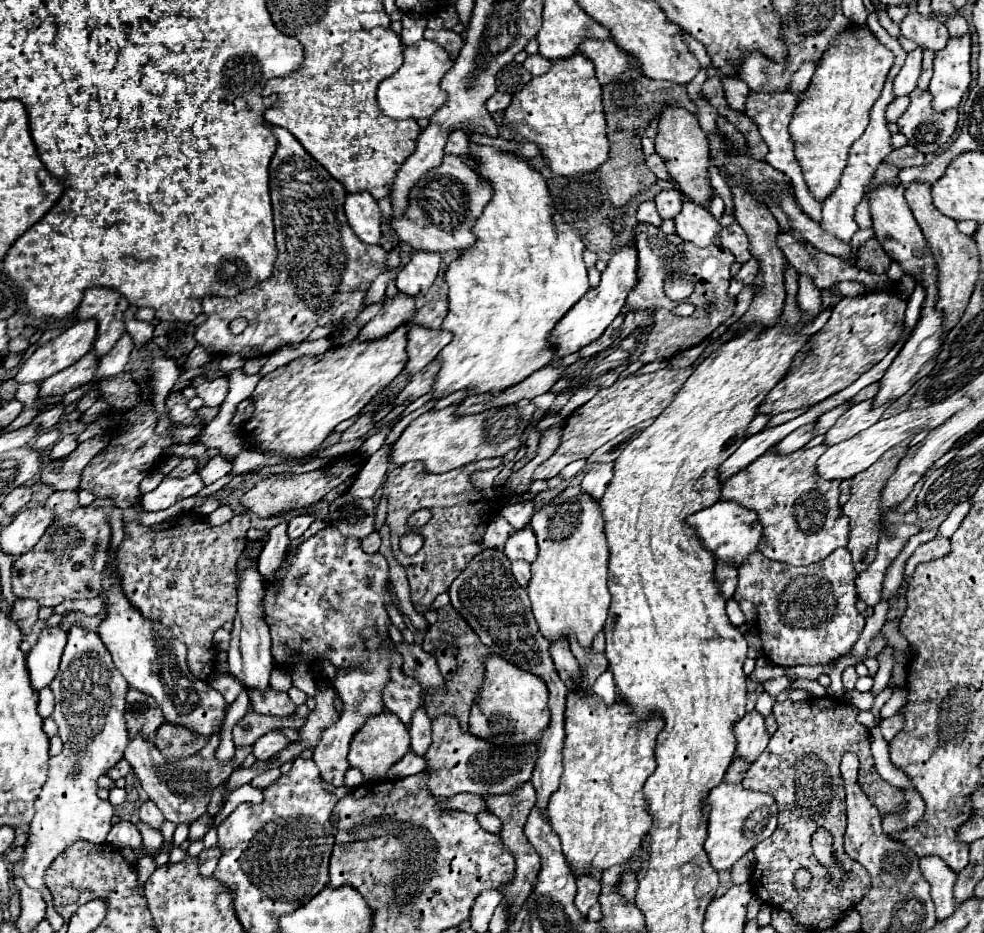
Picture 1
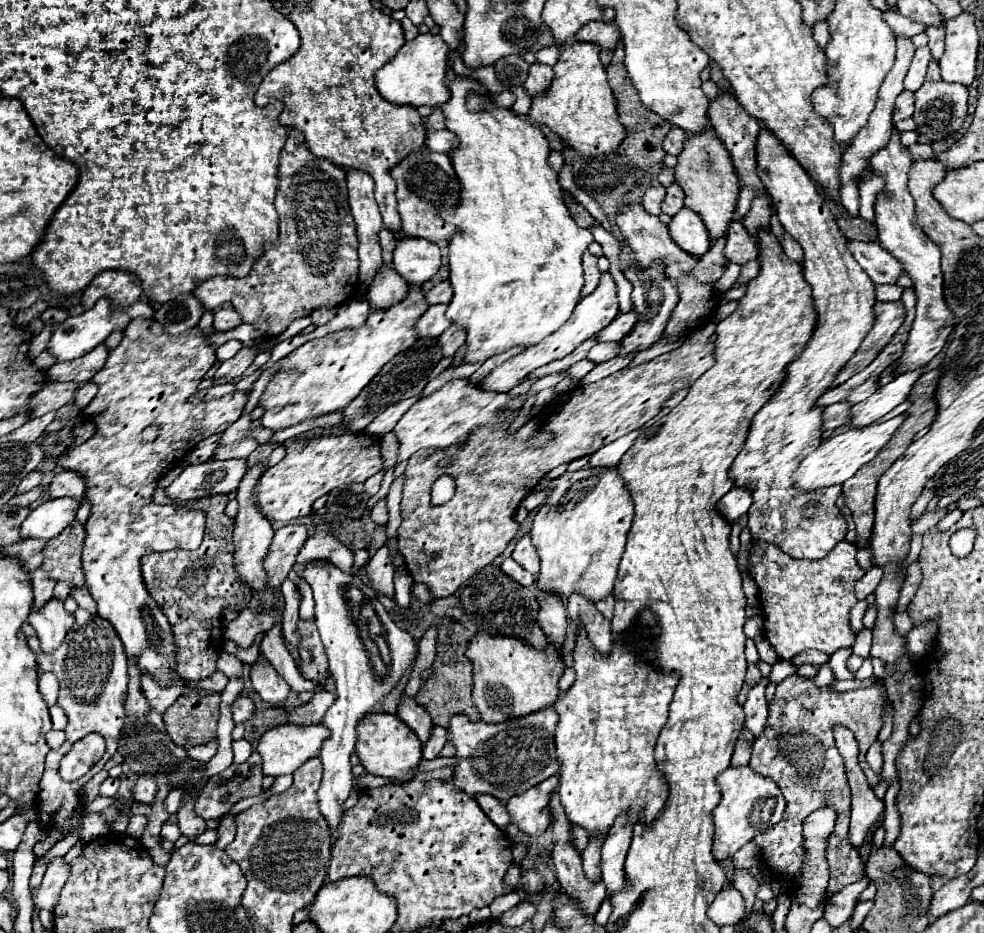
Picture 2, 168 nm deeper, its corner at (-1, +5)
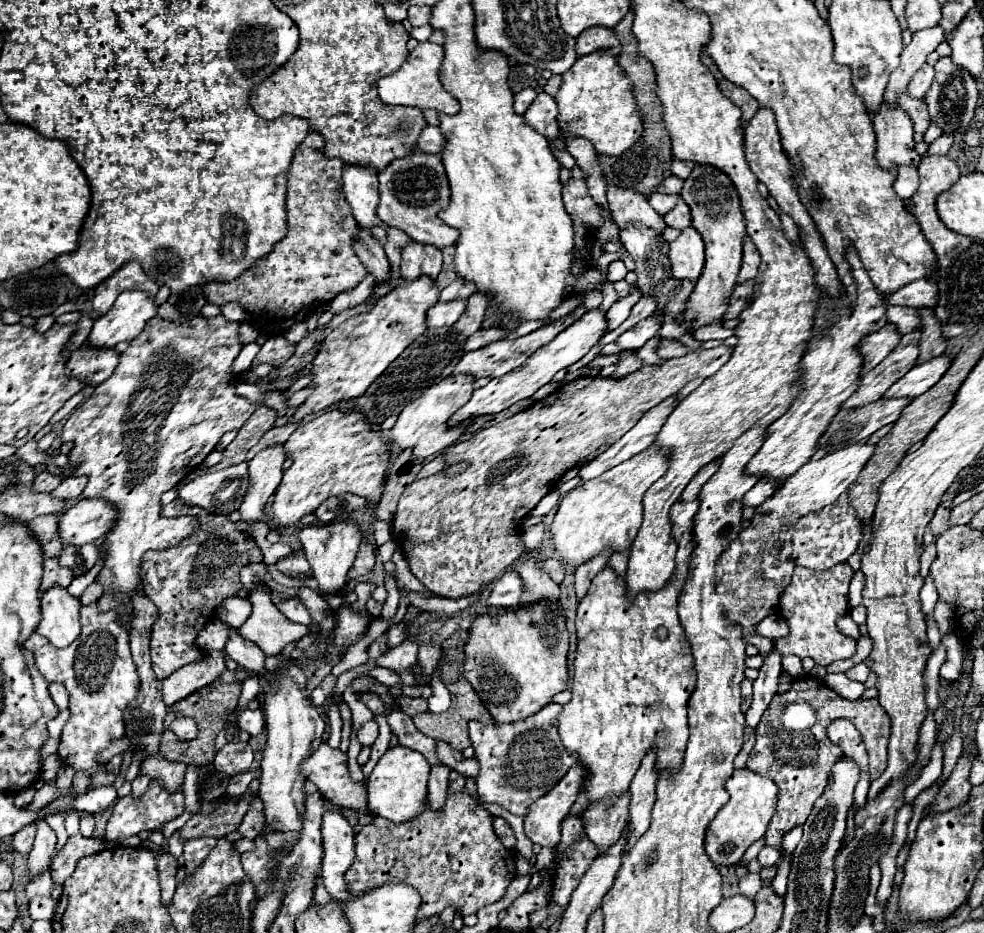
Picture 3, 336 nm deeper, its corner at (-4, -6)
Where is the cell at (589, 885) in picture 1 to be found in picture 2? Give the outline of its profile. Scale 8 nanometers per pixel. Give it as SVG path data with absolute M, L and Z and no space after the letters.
M590 837L588 847L582 851L582 863L584 863L584 873L590 881L600 881L600 861L598 849L602 849L602 837Z

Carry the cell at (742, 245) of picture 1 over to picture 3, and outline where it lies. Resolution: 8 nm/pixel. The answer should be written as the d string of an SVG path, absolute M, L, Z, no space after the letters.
M745 238L743 242L743 262L741 262L741 270L739 270L739 276L737 276L737 284L743 284L751 278L757 276L757 270L759 270L759 250L755 248L755 244Z

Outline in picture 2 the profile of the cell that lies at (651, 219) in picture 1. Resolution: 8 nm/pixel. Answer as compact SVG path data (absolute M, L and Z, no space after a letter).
M662 185L650 187L650 189L644 193L644 197L642 197L642 203L644 203L646 211L652 213L652 215L660 215L660 213L662 213L662 211L660 211L660 203L664 201L664 195L666 195L666 189L664 189Z

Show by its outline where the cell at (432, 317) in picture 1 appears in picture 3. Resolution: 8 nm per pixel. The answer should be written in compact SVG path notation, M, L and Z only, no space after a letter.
M455 280L447 288L441 290L439 302L453 302L453 300L467 300L473 294L473 288L469 284L461 284L461 280Z

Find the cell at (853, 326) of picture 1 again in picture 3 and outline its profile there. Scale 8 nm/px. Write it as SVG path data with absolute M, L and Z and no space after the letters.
M885 324L881 330L877 330L871 336L867 336L859 344L861 354L867 356L865 366L869 366L873 362L873 368L875 368L883 358L887 358L895 350L899 340L901 340L901 334L899 334L897 328L893 328L893 324Z

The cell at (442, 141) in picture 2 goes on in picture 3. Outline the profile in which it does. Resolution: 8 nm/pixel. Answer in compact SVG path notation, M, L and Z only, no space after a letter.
M427 126L425 132L421 132L419 136L419 150L427 152L427 154L441 154L443 148L445 148L447 140L441 132L441 128L433 128L433 126Z

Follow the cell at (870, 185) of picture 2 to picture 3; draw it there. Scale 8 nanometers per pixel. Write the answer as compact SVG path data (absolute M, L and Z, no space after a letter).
M899 168L897 172L899 174L897 174L897 180L895 180L893 188L903 200L907 200L907 198L911 198L913 190L917 190L917 180L919 180L917 168Z

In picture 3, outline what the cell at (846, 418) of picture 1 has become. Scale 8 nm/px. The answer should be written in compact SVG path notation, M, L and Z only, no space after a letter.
M937 356L927 364L913 366L911 372L907 372L903 378L899 378L885 392L883 400L891 400L891 398L909 398L909 400L913 400L913 398L925 394L947 372L949 364L951 364L949 356Z

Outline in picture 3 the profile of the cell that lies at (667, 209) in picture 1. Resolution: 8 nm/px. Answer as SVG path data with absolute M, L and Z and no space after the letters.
M679 198L677 206L675 206L671 212L667 212L663 220L665 220L667 226L677 228L677 230L683 230L683 228L687 228L687 226L691 224L691 210L689 210L689 206L685 204L685 200Z

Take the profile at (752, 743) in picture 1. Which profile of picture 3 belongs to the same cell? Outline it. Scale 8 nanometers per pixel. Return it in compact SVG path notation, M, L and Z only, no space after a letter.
M773 652L769 658L765 658L759 676L753 684L753 702L751 708L747 710L747 726L757 728L763 712L767 710L771 698L777 692L777 684L779 684L779 676L781 676L781 656L777 656L777 652Z

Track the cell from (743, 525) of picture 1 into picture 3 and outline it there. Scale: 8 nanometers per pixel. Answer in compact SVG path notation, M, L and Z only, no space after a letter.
M759 480L759 482L743 496L743 506L757 508L757 506L763 504L773 492L775 492L775 488L773 488L773 484L769 484L769 480Z

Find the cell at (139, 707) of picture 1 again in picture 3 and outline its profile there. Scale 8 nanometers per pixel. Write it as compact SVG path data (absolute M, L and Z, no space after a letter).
M205 652L205 664L187 664L185 668L173 672L173 676L161 680L163 702L167 706L173 706L185 696L197 692L199 688L219 680L227 672L225 658L227 654L223 652Z

